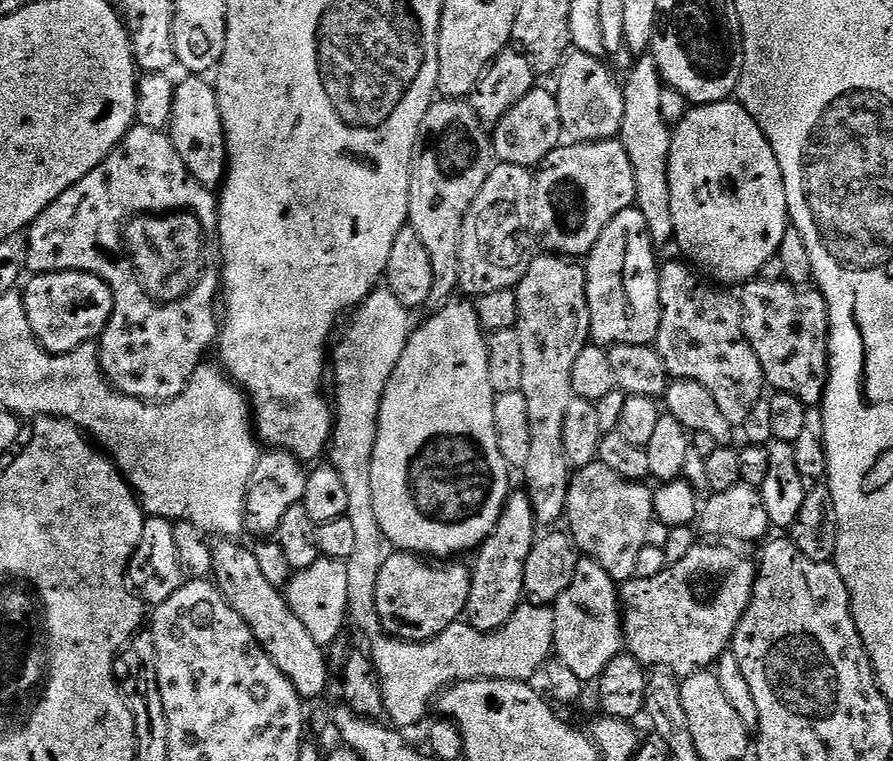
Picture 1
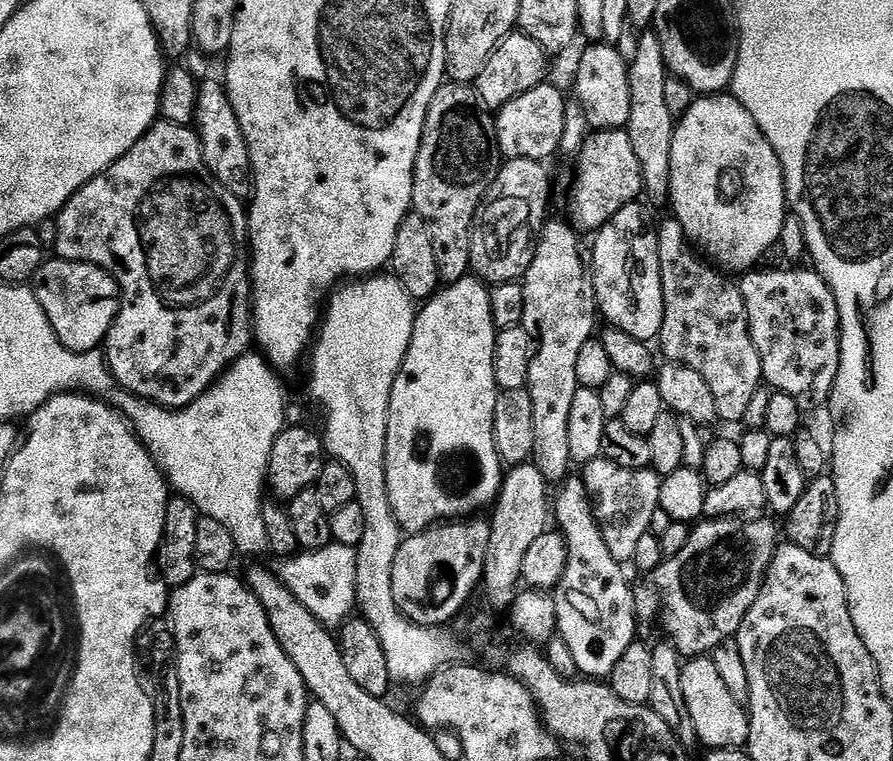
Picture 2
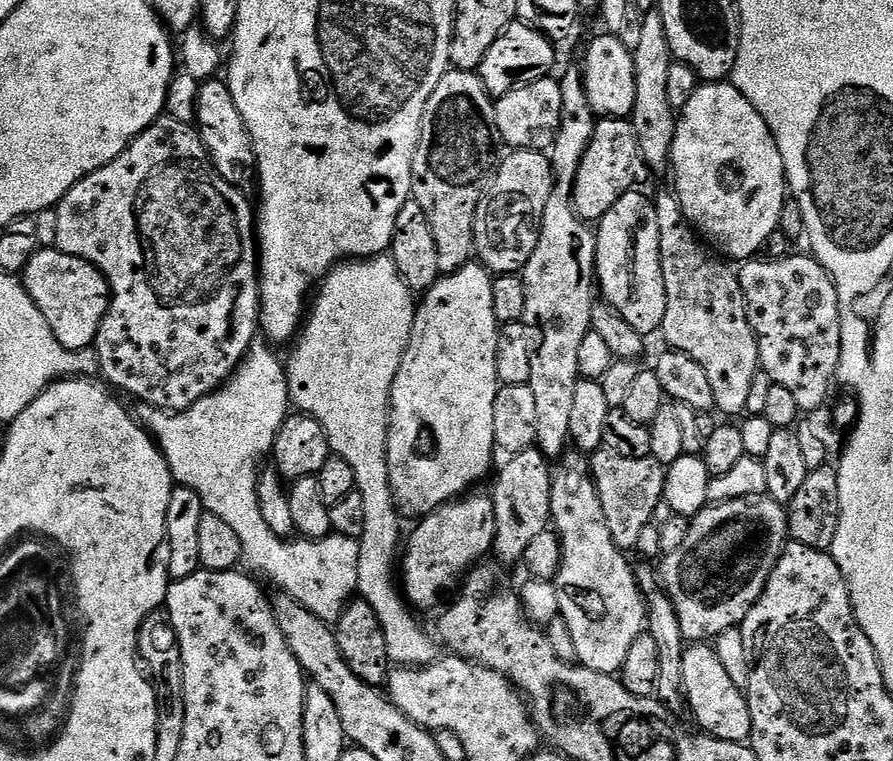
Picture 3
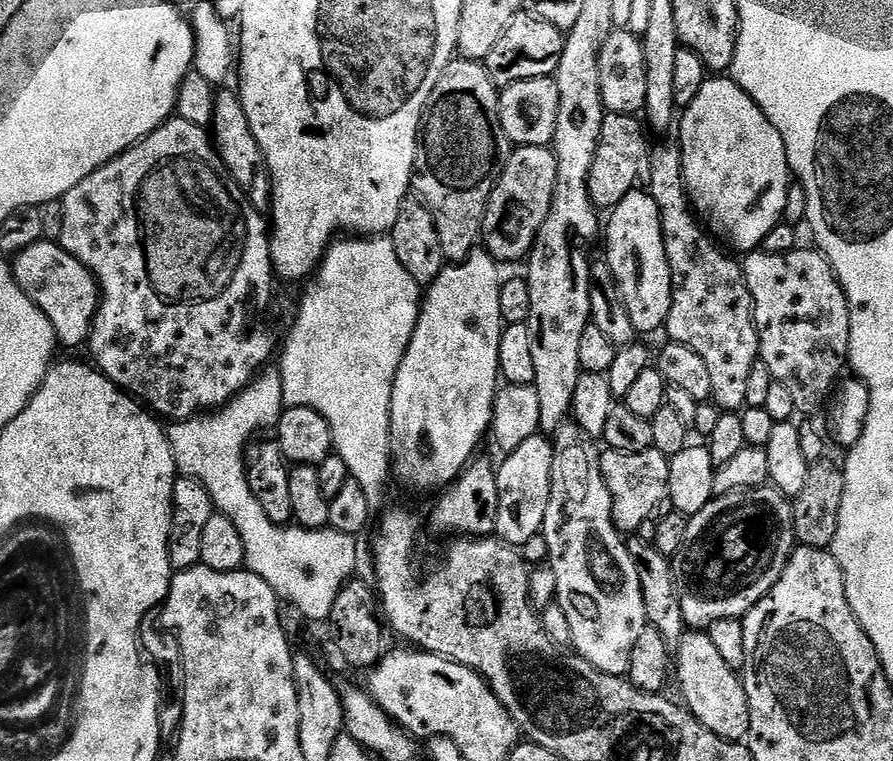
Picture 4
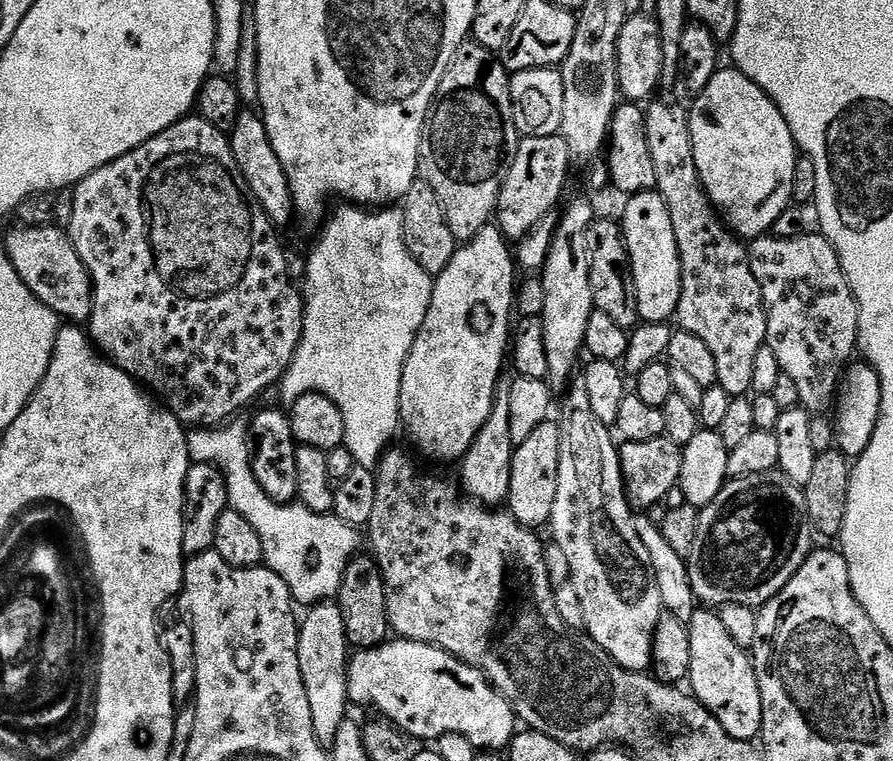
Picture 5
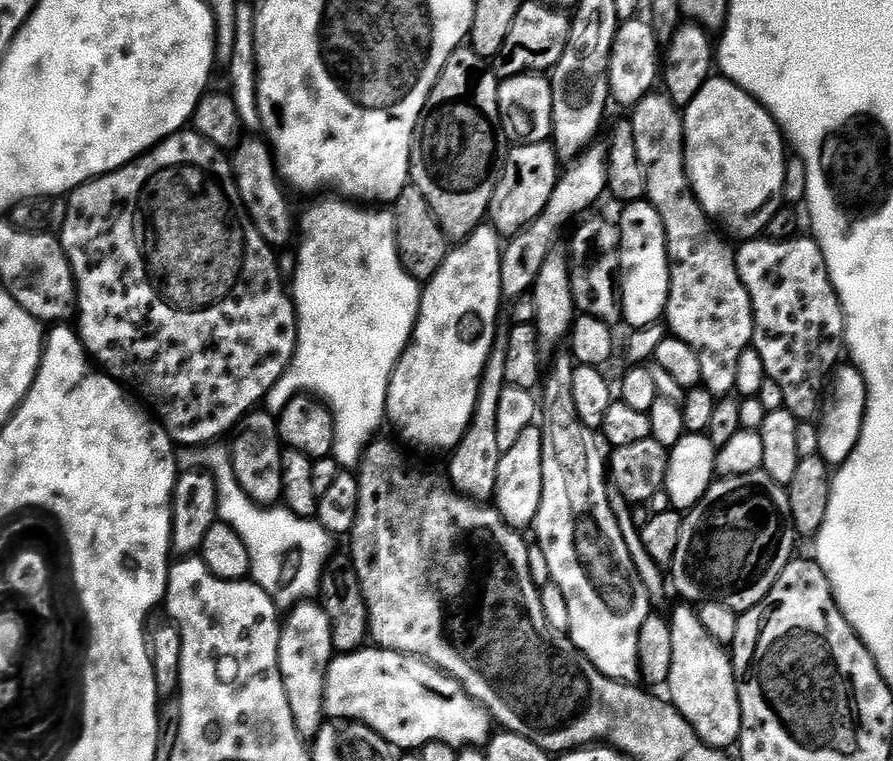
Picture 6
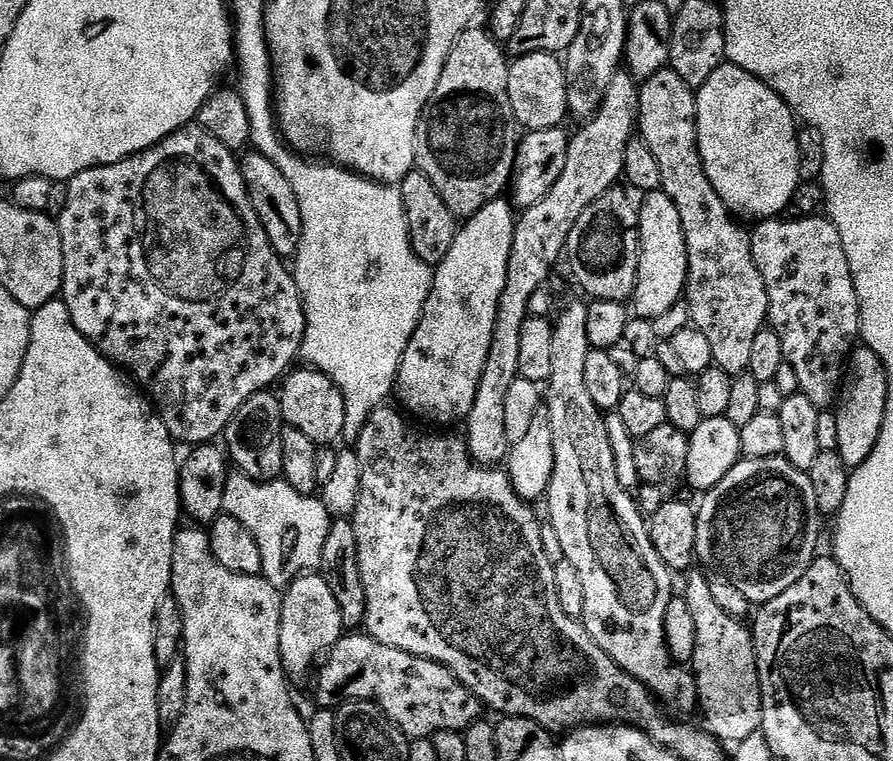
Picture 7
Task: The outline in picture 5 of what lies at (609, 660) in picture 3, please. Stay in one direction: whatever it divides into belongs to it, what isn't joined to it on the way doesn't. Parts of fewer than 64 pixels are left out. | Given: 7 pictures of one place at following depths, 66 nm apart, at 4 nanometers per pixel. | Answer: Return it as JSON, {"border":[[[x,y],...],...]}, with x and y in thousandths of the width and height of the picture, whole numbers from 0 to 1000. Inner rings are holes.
{"border":[[[642,503],[635,515],[636,527],[632,531],[632,547],[636,553],[630,555],[627,569],[624,649],[616,689],[625,698],[632,699],[625,706],[625,714],[634,728],[638,767],[645,771],[645,783],[649,787],[651,802],[654,803],[654,820],[658,824],[664,844],[669,846],[666,850],[677,863],[689,869],[693,876],[720,884],[729,874],[730,840],[741,813],[739,782],[719,735],[721,719],[710,696],[710,668],[700,648],[691,580],[682,558],[670,555],[670,549],[661,539],[661,526],[656,523],[653,503]]]}

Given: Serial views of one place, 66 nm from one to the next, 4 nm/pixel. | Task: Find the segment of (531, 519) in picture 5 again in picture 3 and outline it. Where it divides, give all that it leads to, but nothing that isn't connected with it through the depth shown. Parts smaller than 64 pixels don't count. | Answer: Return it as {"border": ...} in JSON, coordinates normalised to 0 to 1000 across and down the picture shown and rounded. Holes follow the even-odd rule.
{"border":[[[592,589],[572,601],[563,615],[551,653],[554,660],[554,678],[557,683],[554,712],[551,721],[552,729],[558,731],[564,739],[582,737],[590,729],[592,717],[599,707],[613,698],[617,687],[618,670],[618,633],[619,622],[616,623],[615,603],[607,598],[604,590]]]}

